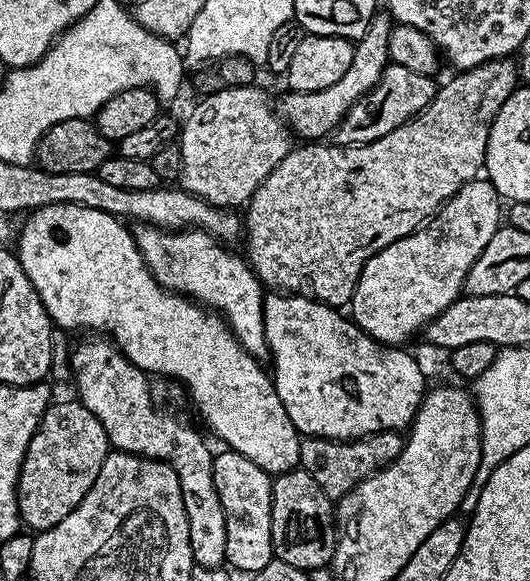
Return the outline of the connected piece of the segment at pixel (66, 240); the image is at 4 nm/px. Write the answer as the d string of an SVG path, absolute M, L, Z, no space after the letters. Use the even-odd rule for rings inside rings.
M58 203L31 210L24 219L18 248L20 266L42 299L53 326L64 331L92 329L88 331L107 335L112 344L123 351L124 357L145 373L177 377L188 388L209 431L221 437L231 452L246 455L246 459L262 467L265 473L288 473L299 466L302 435L294 423L290 423L290 415L286 415L286 407L282 407L282 399L278 399L276 383L269 370L265 366L263 369L260 366L263 364L240 346L228 322L219 313L162 288L146 267L135 236L129 230L127 233L117 218L90 207Z

